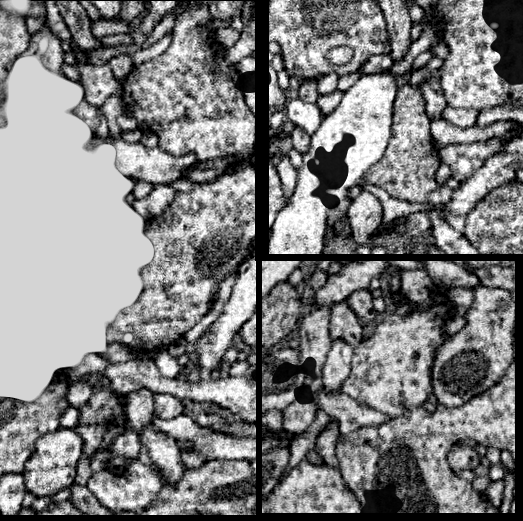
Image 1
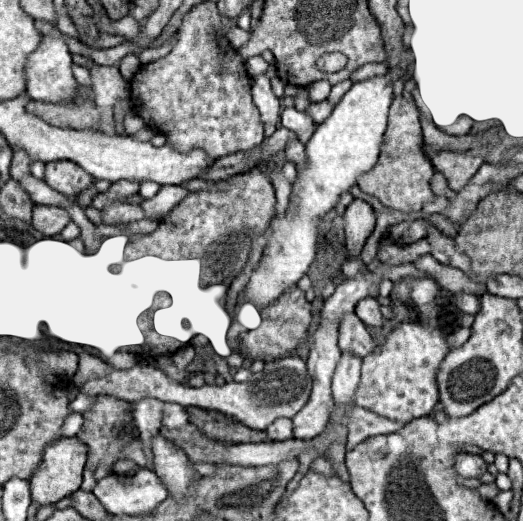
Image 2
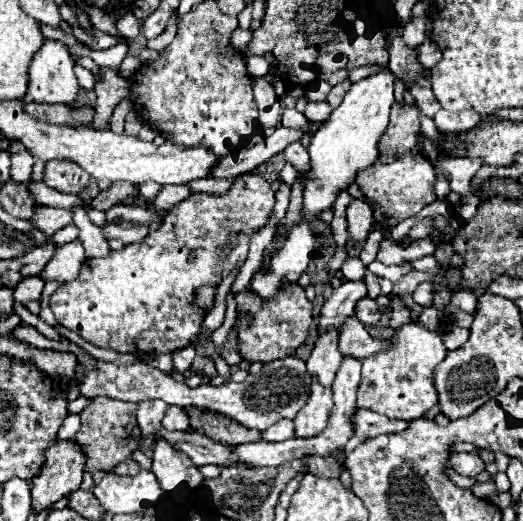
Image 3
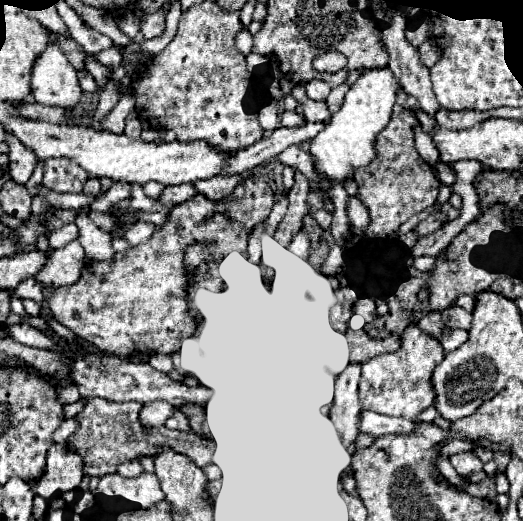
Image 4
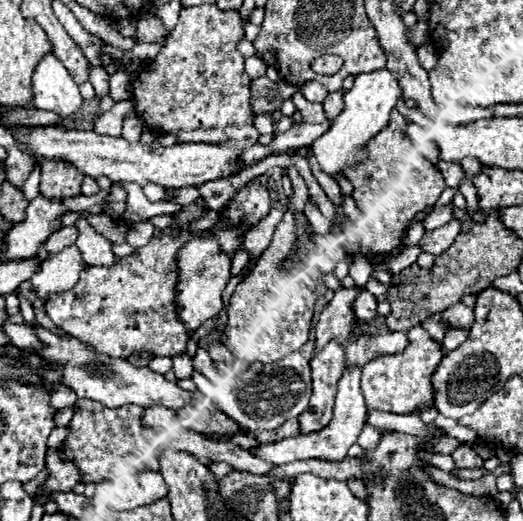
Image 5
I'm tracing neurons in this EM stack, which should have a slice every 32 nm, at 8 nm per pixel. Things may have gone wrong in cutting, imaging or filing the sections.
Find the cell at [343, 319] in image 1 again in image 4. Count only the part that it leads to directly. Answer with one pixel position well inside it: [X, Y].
[356, 347]

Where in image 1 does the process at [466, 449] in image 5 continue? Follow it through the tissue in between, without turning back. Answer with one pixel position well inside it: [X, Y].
[462, 458]

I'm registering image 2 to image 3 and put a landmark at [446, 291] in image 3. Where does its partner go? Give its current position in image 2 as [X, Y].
[446, 291]

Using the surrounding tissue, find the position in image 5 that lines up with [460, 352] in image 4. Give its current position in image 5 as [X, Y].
[462, 349]

